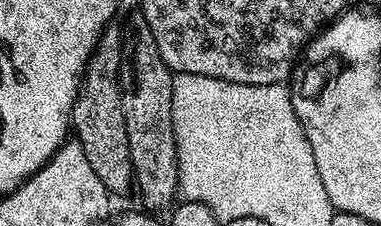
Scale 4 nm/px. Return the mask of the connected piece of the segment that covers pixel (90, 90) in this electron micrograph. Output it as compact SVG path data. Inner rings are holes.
M116 26L105 28L96 43L96 49L88 60L88 66L84 69L84 76L80 79L80 93L72 107L72 127L75 139L82 146L86 158L90 161L90 167L94 174L102 178L102 186L106 186L109 193L131 193L134 188L132 179L132 163L130 162L130 142L126 138L126 118L122 118L122 94L120 93L120 66L124 63L124 32L116 29Z

